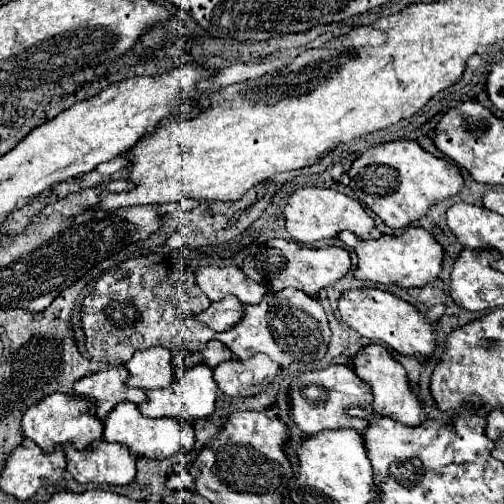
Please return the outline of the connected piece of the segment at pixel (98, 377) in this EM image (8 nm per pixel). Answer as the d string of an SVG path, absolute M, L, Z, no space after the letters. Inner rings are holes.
M124 366L108 368L104 372L94 372L78 380L74 384L74 392L88 398L96 406L96 416L104 420L120 402L134 402L138 406L146 402L146 392L128 386L126 380L128 370Z

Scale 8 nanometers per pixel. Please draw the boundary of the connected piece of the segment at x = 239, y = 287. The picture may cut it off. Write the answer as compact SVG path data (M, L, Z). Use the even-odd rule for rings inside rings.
M234 266L198 268L196 282L212 302L222 300L226 294L234 294L242 304L256 304L268 294L268 288L264 284L246 278L246 274Z

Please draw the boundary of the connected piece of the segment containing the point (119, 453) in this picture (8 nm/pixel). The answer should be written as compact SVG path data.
M98 440L90 450L78 450L72 444L64 446L68 456L68 472L78 482L132 484L136 480L136 456L128 446Z

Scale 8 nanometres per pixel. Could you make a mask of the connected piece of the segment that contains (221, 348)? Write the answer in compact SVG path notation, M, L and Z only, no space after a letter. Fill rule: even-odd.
M210 340L208 342L208 348L202 352L202 356L206 358L206 364L210 368L216 368L218 364L226 362L226 360L232 360L232 352L228 350L228 346L224 346L222 342L218 340Z

